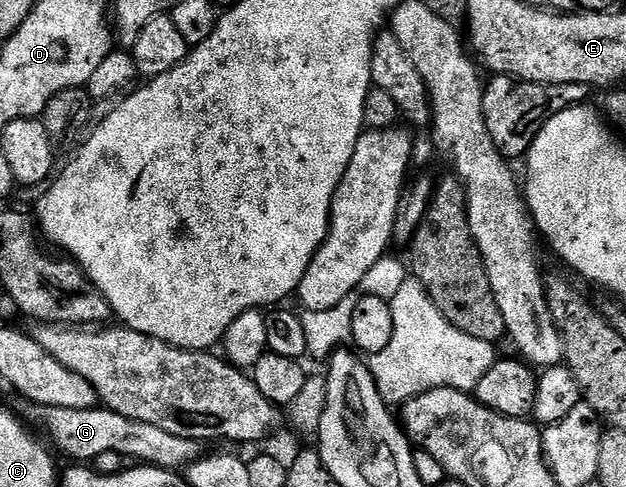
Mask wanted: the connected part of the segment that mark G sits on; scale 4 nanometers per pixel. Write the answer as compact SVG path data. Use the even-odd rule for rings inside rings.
M105 405L89 407L88 409L48 407L45 408L44 415L46 416L43 417L42 423L46 426L47 433L54 438L55 444L53 443L53 446L59 452L62 450L71 455L74 461L95 461L100 453L112 450L146 465L182 469L193 463L200 455L200 450L198 451L199 440L178 437L156 425L148 425L144 421L129 419L110 410Z

